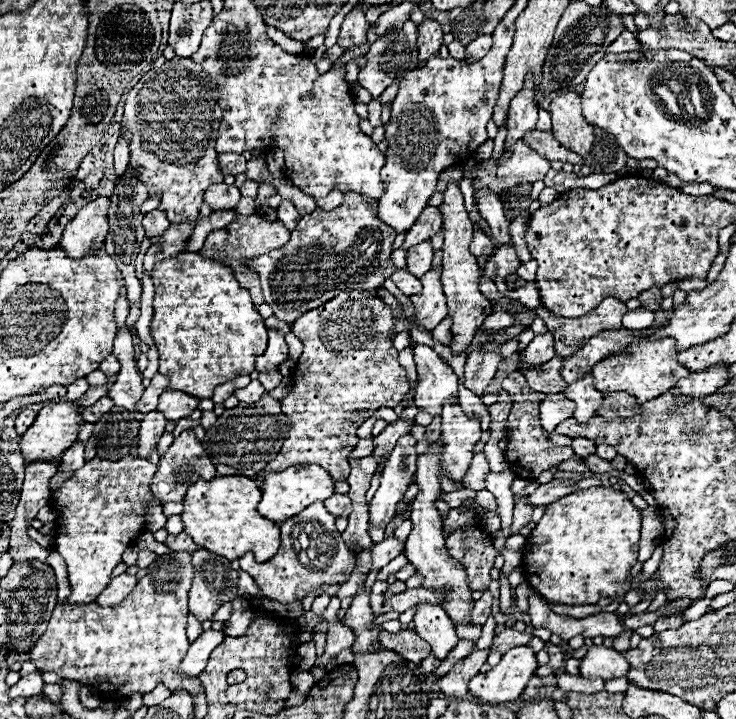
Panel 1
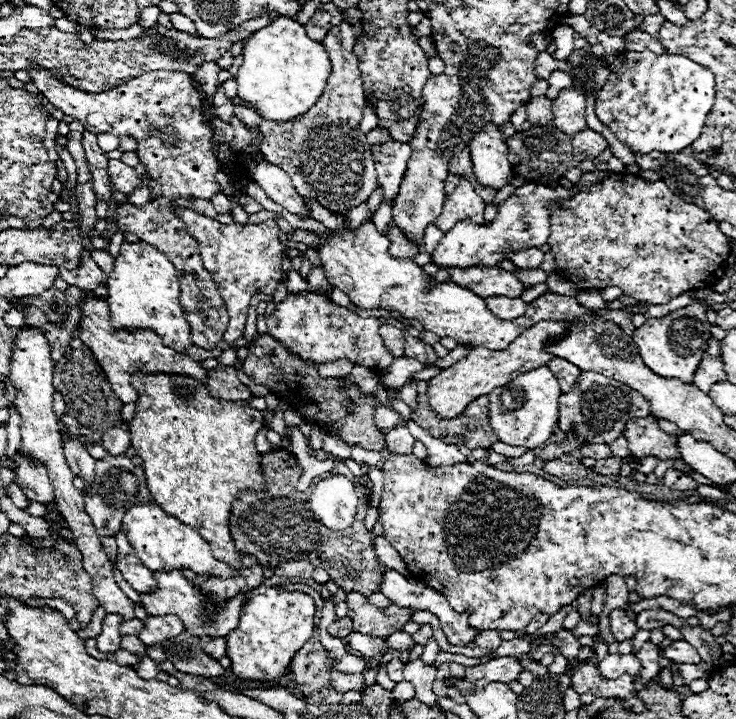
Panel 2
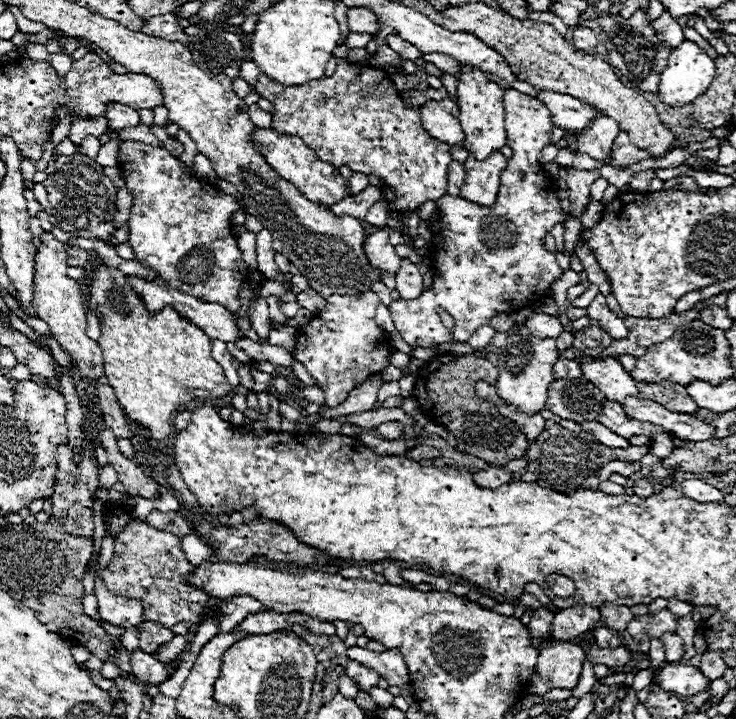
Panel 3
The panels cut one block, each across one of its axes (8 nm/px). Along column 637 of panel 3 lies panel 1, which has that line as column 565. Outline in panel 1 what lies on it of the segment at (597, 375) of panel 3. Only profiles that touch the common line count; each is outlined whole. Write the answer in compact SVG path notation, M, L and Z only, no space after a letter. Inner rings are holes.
M586 374L584 378L578 378L574 382L570 382L564 392L562 392L568 400L576 402L576 410L574 410L574 418L578 422L586 422L588 418L596 416L596 410L600 408L600 398L602 392L598 392L594 388L594 378L592 374Z

